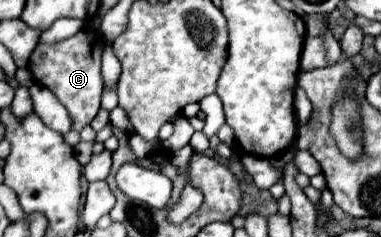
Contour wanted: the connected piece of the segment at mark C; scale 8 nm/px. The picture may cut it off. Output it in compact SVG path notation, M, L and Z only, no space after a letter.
M79 30L75 36L65 38L57 44L39 44L29 60L29 70L37 84L49 88L59 102L67 108L73 130L81 132L99 112L103 80L101 80L101 56L103 40L93 30Z

